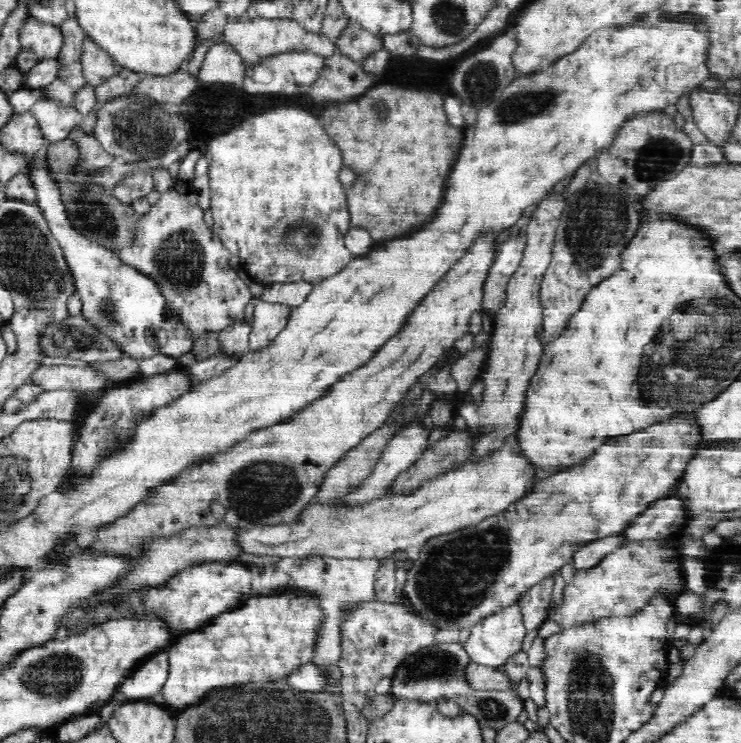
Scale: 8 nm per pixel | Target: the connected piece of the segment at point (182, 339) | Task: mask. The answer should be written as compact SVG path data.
M47 152L45 156L38 156L38 158L26 158L26 166L28 167L28 181L34 187L34 199L37 206L41 210L45 218L49 231L52 236L58 239L64 256L72 269L72 274L75 276L76 284L79 287L78 297L83 302L82 313L90 317L95 324L100 325L102 329L106 329L107 334L116 337L123 344L126 344L126 356L136 358L148 358L156 354L168 354L174 358L179 358L183 354L188 353L193 348L192 337L188 335L188 331L184 331L184 325L178 319L164 318L164 297L160 295L160 291L156 284L134 268L126 266L118 255L110 249L102 246L99 242L90 240L84 236L79 230L73 227L72 219L68 215L68 209L64 205L62 198L62 191L60 190L60 183L55 180L50 163L47 160Z

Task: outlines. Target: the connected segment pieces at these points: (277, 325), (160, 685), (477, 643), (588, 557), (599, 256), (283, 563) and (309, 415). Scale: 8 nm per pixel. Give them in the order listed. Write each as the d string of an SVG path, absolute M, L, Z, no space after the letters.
M260 301L254 308L248 336L251 351L267 348L286 326L290 308L286 305Z
M168 647L148 656L119 688L127 701L147 700L164 691L171 674Z
M518 602L474 626L463 645L474 663L501 669L509 656L521 651L527 631Z
M620 530L616 534L605 536L604 538L600 538L600 540L588 542L586 545L581 546L579 550L576 550L572 560L576 568L586 569L594 566L609 553L620 550L620 548L623 548L630 541L626 531Z
M589 181L582 190L568 197L568 206L562 213L553 246L553 259L545 272L540 303L543 304L543 324L539 339L546 344L558 338L568 319L580 310L584 299L602 276L616 272L620 252L634 236L640 218L632 208L629 196L618 187L602 181Z
M280 557L280 560L273 565L278 572L284 572L290 576L288 588L298 592L306 592L319 596L324 600L324 609L328 613L328 622L323 626L323 638L319 640L318 655L314 662L327 662L327 664L337 664L338 654L340 654L340 633L338 633L338 623L342 610L347 603L358 603L360 600L370 600L375 598L374 594L374 574L378 569L376 559L351 560L335 557L316 557L310 562L298 562L292 557Z
M481 229L461 249L460 256L452 262L444 276L440 276L432 288L413 305L406 314L404 324L388 338L384 344L372 352L372 356L364 364L340 376L340 380L325 389L324 396L306 404L300 412L296 412L288 420L259 431L251 432L242 442L222 455L208 459L199 465L187 468L182 475L171 483L155 488L154 494L147 502L140 503L123 519L109 524L100 530L98 540L94 542L96 549L136 550L137 544L145 537L163 538L190 527L204 527L226 523L240 529L251 529L256 526L293 525L301 521L303 510L314 504L324 477L348 450L352 450L368 433L376 430L392 406L404 398L405 392L420 374L432 368L436 360L450 349L456 340L469 332L470 316L474 312L483 312L484 285L491 274L496 260L499 229Z

